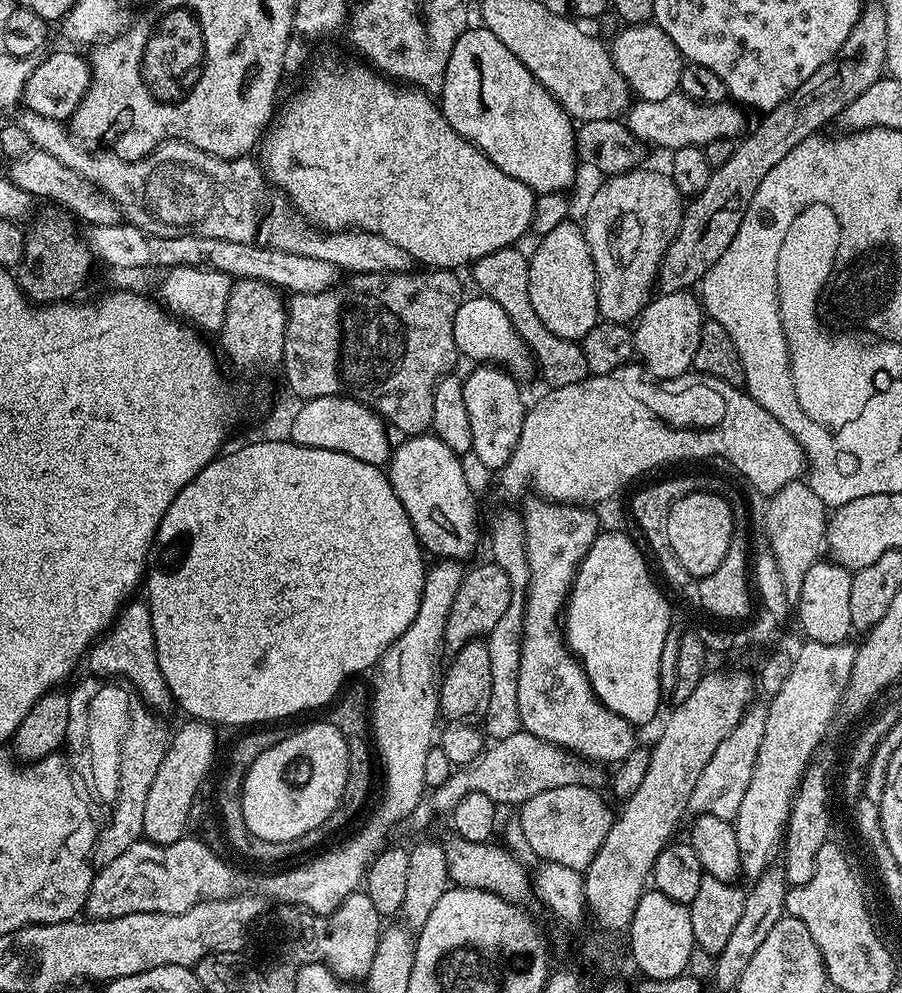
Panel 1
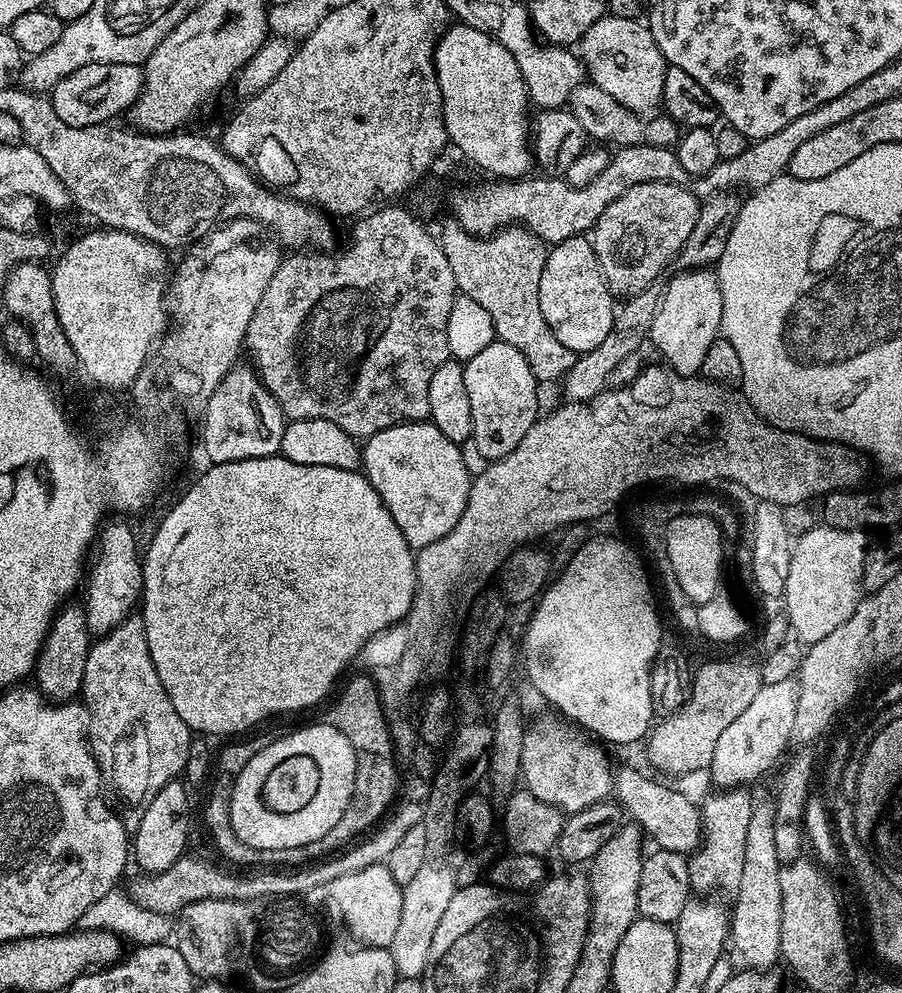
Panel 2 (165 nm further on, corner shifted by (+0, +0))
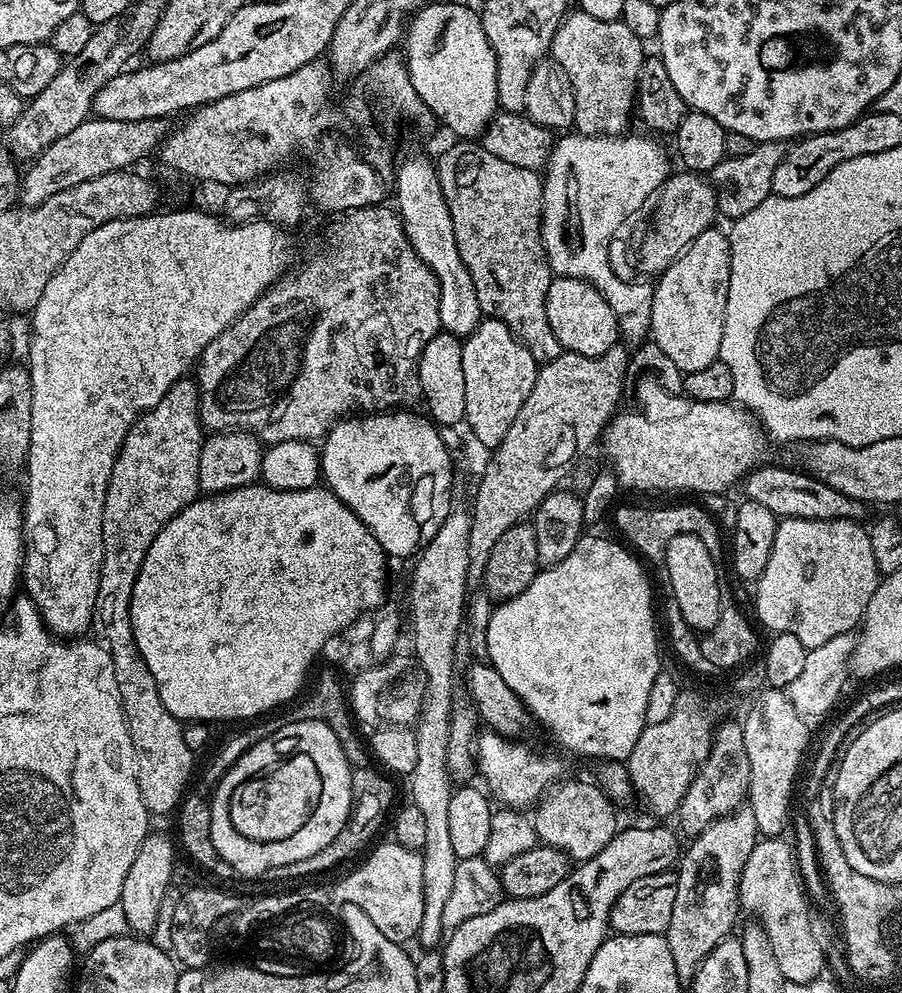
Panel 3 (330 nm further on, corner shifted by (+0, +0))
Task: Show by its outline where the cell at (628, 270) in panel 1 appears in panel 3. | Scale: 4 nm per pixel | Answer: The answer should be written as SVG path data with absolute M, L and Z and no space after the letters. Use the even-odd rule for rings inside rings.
M680 170L665 180L659 193L658 214L652 219L652 232L642 240L643 260L650 274L666 271L688 249L690 242L717 223L716 190L703 175Z

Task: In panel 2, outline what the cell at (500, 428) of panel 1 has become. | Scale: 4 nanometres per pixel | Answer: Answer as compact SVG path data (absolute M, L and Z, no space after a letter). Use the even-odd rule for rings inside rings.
M493 340L486 350L474 354L464 364L466 394L470 398L472 439L487 462L506 458L518 446L528 427L538 418L536 388L538 381L530 370L530 362L501 340Z

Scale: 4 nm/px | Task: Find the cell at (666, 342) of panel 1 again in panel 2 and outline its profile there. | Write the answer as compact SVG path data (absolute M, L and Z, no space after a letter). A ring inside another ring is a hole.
M708 268L680 270L662 288L660 305L656 307L650 344L664 355L663 363L675 375L695 376L706 359L710 342L718 339L724 322L724 292L718 286L715 271Z

